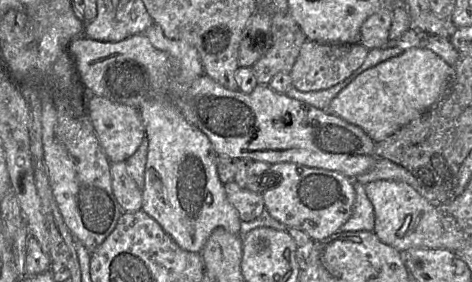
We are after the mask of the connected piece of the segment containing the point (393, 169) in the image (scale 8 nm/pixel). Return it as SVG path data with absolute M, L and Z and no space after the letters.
M378 158L373 168L357 176L354 180L357 180L364 186L376 180L401 181L414 188L433 206L438 209L440 208L441 203L433 193L423 188L415 179L415 177L404 167L395 164L386 158Z

